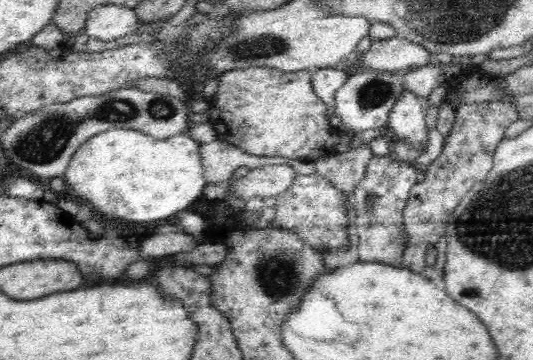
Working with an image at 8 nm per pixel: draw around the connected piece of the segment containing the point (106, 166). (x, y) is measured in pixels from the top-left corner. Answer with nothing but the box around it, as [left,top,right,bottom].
[63,129,203,222]

